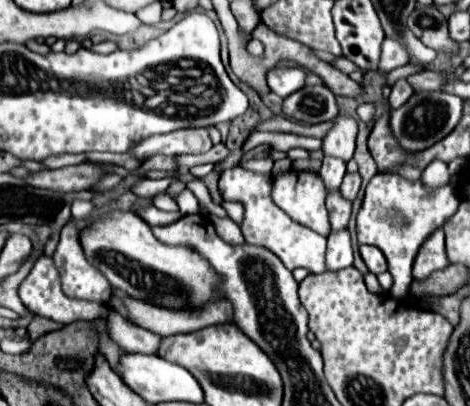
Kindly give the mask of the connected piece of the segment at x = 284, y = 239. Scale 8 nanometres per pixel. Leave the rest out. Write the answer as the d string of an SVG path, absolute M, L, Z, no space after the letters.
M236 166L232 170L222 172L218 186L220 186L220 194L224 200L240 202L244 206L244 219L241 227L236 223L227 223L227 235L219 235L225 242L234 245L248 242L268 246L272 248L274 254L282 256L284 266L290 271L294 268L306 268L312 274L322 274L328 270L326 268L326 238L320 234L314 234L306 226L300 226L284 210L280 210L274 204L274 200L270 198L270 176L268 174L254 174L250 170L244 170L242 166Z

